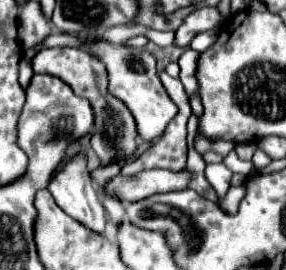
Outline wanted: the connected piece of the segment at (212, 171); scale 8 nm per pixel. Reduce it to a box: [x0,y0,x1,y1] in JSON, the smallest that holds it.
[206,162,232,198]

